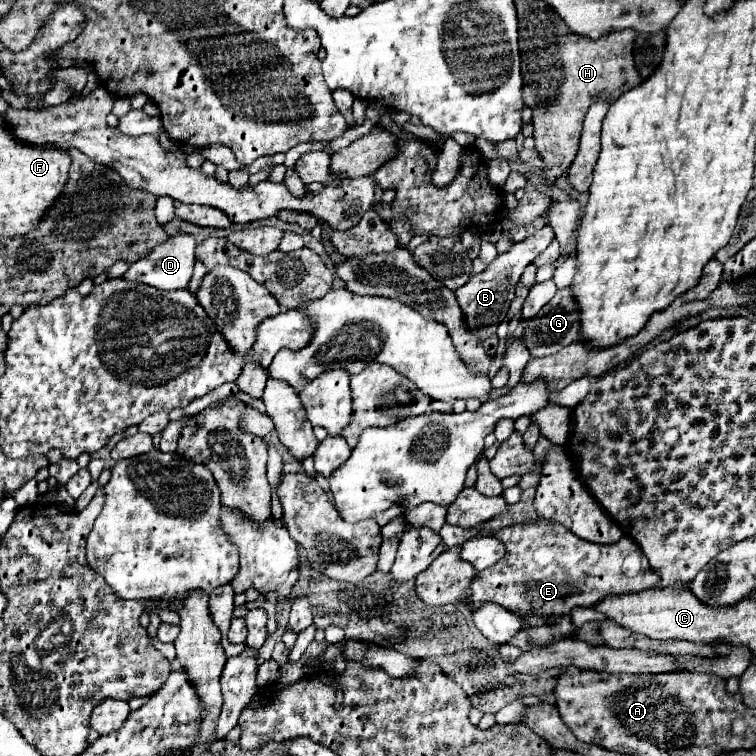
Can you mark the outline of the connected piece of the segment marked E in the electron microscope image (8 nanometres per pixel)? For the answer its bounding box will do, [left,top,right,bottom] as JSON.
[462,520,660,622]

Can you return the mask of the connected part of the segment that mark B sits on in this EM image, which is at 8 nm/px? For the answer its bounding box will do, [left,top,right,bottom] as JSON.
[454,226,554,328]

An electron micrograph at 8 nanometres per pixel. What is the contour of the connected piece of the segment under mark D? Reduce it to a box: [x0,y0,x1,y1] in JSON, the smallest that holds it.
[124,232,196,290]

